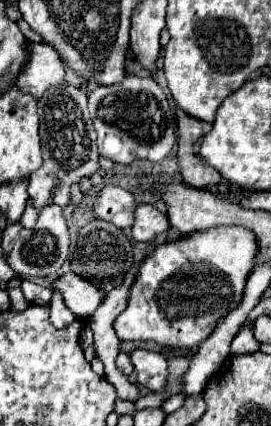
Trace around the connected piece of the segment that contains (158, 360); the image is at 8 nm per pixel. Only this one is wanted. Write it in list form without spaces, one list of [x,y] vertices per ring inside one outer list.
[[[133,350],[129,354],[137,372],[137,382],[151,392],[161,392],[167,378],[167,356],[163,352]]]

